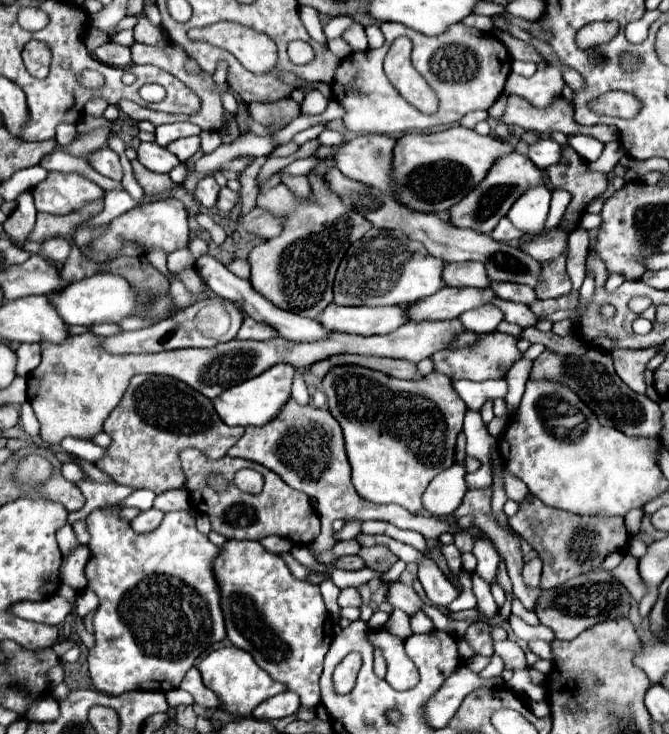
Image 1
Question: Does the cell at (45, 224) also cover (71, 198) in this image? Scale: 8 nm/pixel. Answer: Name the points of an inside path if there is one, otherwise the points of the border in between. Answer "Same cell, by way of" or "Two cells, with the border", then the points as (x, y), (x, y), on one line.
Two cells, with the border (37, 212), (49, 213), (52, 215), (67, 215), (73, 213), (74, 211), (79, 211), (88, 203), (96, 202), (97, 200), (103, 199)

